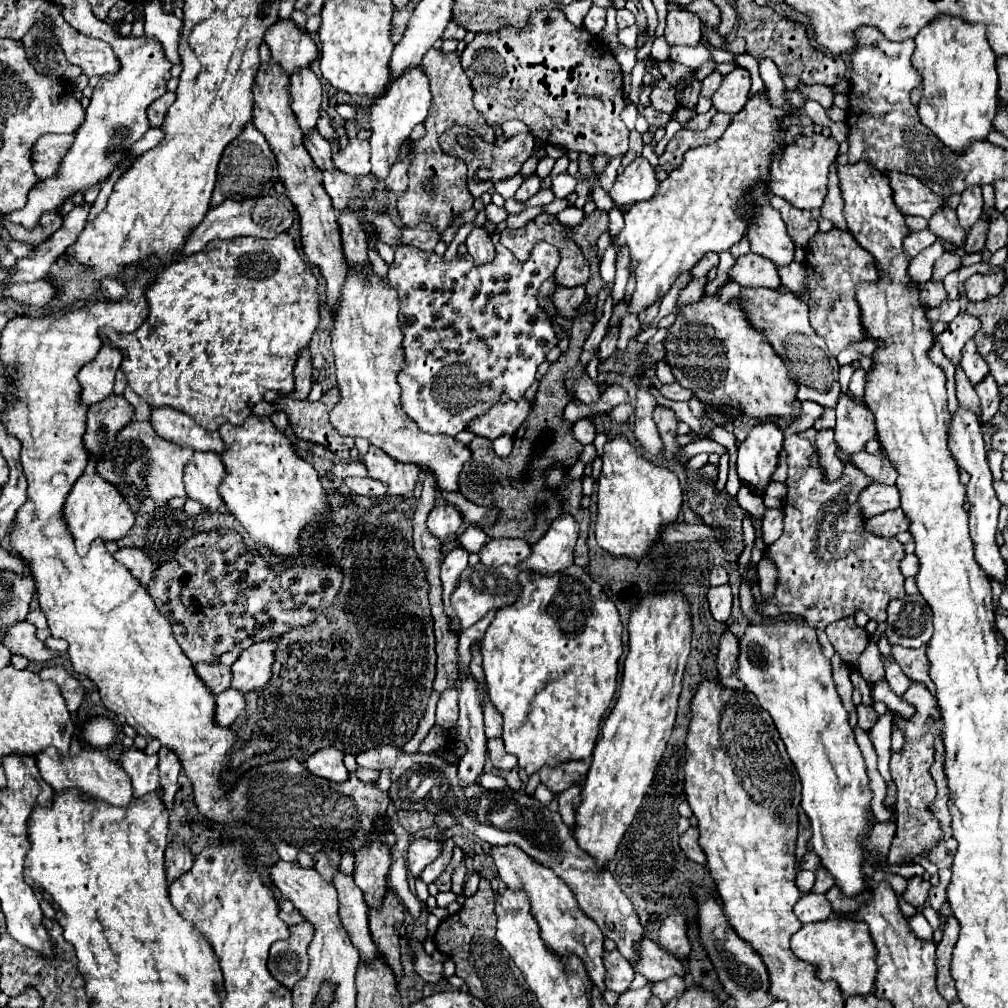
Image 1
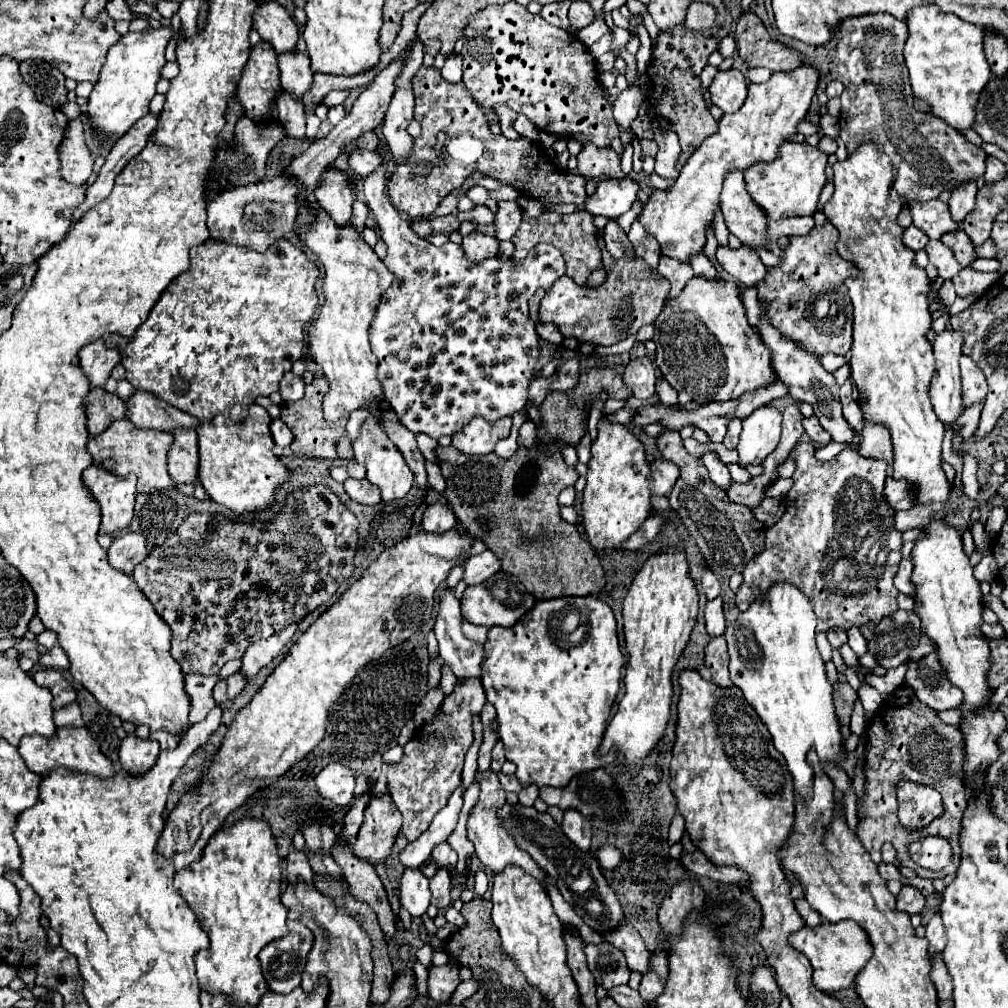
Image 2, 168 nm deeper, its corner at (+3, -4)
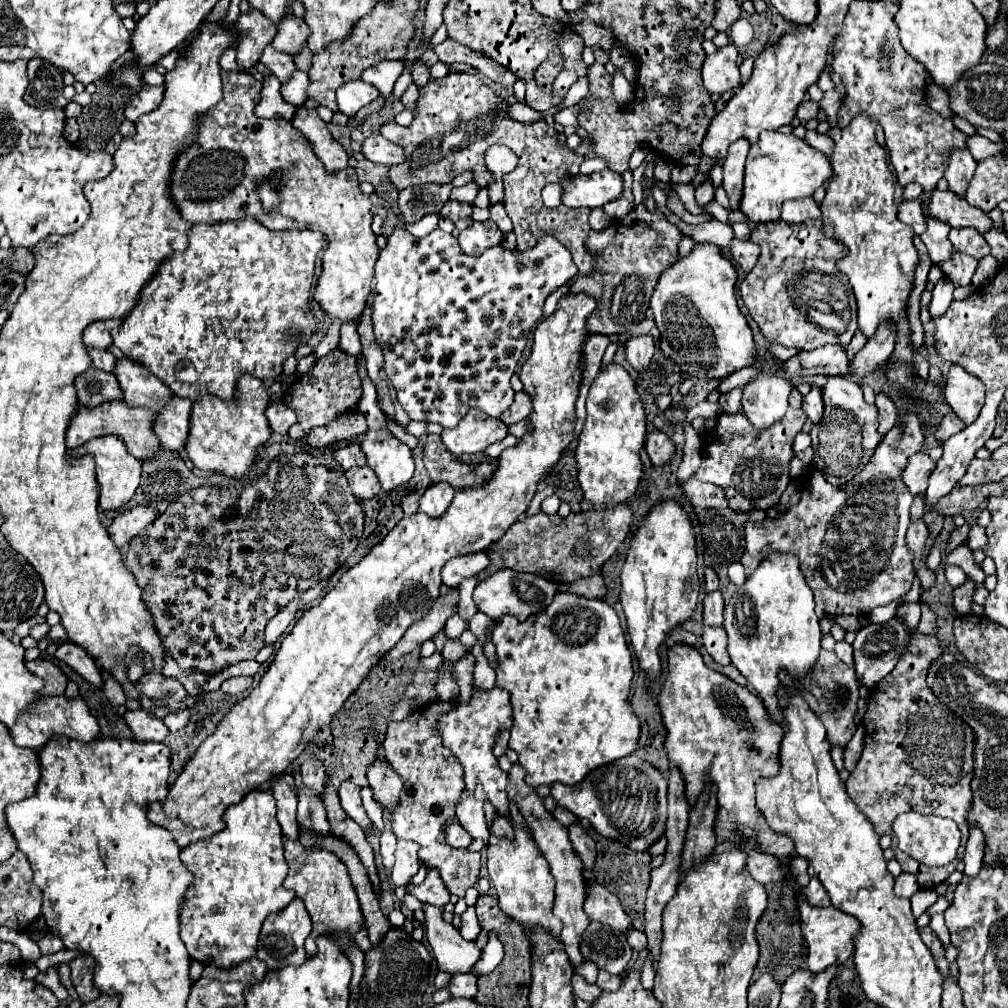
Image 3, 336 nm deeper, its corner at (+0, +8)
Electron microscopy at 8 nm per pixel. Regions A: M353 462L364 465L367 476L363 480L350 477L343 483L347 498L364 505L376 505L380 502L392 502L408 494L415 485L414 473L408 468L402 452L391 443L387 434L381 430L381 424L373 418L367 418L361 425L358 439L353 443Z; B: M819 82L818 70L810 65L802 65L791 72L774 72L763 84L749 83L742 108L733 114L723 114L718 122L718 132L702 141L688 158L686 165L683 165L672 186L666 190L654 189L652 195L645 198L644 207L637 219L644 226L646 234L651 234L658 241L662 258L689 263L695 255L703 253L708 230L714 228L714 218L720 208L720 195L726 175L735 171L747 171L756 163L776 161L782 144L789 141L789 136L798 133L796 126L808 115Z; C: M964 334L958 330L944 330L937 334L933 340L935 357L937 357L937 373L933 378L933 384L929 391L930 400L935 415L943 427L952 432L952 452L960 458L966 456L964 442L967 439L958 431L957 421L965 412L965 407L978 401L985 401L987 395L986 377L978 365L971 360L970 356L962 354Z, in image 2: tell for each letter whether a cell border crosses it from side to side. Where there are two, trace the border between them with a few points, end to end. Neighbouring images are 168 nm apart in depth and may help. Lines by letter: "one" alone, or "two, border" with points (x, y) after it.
A: two, border (366, 477), (379, 488), (380, 497), (383, 501)
B: one
C: two, border (963, 355), (959, 359), (958, 364), (961, 397), (965, 406)

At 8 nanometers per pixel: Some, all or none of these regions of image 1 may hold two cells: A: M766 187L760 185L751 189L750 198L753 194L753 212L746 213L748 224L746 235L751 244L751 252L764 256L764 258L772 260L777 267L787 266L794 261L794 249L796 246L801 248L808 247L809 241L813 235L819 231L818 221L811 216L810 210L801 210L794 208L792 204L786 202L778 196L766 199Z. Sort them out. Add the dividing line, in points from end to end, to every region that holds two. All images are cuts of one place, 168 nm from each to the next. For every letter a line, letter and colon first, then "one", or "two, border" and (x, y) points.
A: two, border (770, 200), (770, 203), (779, 212), (789, 238), (796, 245)

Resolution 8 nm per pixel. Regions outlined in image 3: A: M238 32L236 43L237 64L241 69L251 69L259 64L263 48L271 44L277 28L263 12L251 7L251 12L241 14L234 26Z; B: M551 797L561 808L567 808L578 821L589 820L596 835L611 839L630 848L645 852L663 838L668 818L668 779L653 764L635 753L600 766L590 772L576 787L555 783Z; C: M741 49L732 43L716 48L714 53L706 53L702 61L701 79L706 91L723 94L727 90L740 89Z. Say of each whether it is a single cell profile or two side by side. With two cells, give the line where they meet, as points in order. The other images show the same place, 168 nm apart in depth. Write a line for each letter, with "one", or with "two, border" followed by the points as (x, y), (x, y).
A: one
B: one
C: one

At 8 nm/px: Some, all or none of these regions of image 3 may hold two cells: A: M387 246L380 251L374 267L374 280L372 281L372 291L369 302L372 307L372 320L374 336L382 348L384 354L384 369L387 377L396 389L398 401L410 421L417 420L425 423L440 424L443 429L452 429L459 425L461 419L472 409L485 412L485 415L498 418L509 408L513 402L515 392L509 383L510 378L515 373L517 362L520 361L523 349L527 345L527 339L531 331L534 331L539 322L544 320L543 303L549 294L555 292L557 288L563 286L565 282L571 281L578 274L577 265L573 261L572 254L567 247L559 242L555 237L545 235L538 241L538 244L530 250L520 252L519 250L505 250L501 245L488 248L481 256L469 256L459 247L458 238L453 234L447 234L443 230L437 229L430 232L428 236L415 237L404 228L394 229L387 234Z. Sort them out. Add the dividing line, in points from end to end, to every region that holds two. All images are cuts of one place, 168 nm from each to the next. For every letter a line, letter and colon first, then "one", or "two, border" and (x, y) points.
A: one

